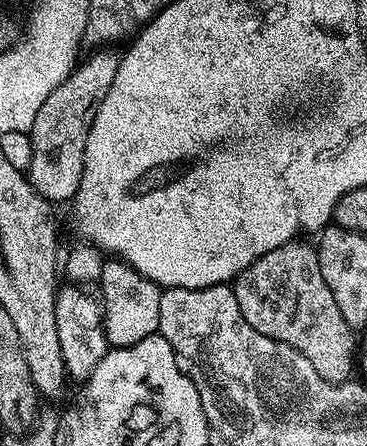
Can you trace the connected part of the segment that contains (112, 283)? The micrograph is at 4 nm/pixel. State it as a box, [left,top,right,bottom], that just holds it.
[98,256,162,347]

